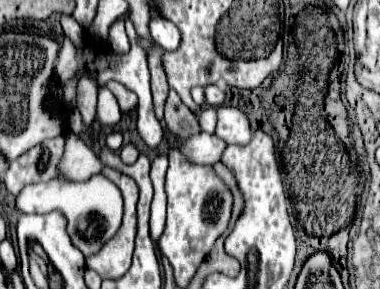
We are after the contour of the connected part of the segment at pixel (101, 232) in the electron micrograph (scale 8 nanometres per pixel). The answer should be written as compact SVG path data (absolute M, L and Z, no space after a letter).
M97 173L89 177L87 181L71 181L71 179L53 179L47 183L37 183L37 185L27 185L19 197L17 197L17 207L23 213L49 213L49 211L59 211L67 219L67 233L81 249L85 257L91 257L93 253L101 251L101 245L105 241L113 239L117 229L121 227L123 221L123 197L117 185L105 177L103 173Z

